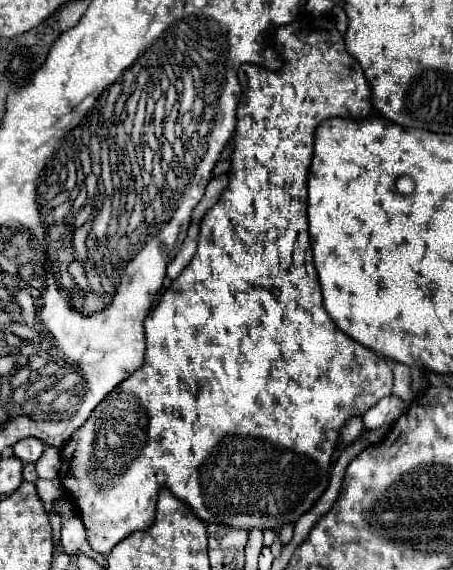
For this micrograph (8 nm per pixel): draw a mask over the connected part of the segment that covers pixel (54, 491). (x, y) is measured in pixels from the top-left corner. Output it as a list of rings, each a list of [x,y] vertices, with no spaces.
[[[38,478],[36,480],[36,488],[38,488],[38,494],[40,494],[40,498],[42,498],[42,502],[44,502],[48,512],[50,512],[52,498],[58,498],[58,496],[64,494],[60,478],[54,478],[54,480],[42,480],[42,478]]]

